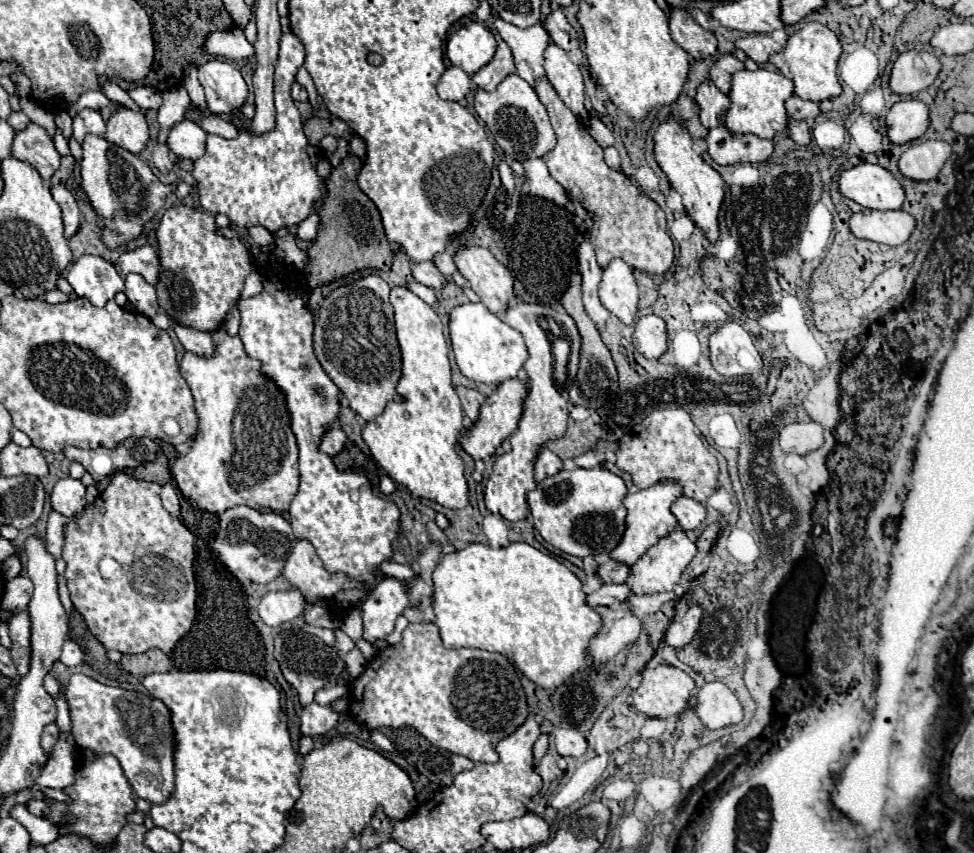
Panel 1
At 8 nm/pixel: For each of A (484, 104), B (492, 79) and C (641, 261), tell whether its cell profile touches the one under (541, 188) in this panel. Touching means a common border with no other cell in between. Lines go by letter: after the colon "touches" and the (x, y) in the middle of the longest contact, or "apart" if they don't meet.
A: touches (532, 158)
B: apart
C: touches (556, 180)

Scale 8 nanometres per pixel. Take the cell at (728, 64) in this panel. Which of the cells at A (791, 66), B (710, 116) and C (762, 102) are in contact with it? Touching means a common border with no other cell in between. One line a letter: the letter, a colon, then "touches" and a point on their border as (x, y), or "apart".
A: apart
B: touches (718, 88)
C: touches (731, 77)

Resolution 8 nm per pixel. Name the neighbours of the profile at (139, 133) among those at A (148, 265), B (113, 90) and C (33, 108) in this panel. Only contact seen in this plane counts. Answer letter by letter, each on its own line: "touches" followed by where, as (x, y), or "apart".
A: apart
B: touches (131, 108)
C: apart

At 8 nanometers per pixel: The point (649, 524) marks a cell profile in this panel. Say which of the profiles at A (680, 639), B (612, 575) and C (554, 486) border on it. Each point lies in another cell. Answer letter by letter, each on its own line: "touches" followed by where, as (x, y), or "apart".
A: apart
B: touches (620, 562)
C: touches (624, 522)

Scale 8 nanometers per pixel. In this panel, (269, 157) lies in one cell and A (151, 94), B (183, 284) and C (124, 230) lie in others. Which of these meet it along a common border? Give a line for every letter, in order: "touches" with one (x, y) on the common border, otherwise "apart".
A: apart
B: touches (207, 211)
C: apart

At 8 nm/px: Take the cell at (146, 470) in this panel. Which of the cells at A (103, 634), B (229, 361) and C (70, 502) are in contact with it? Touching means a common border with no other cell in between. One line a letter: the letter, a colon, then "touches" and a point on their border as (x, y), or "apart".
A: touches (145, 480)
B: touches (170, 471)
C: apart

